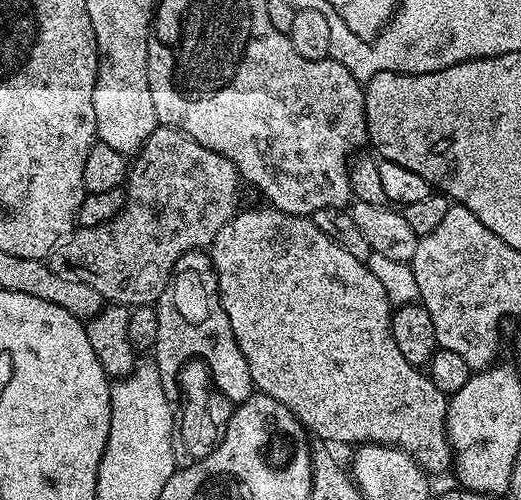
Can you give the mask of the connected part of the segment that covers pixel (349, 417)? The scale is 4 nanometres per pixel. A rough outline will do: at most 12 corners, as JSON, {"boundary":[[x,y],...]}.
{"boundary":[[238,210],[211,248],[253,386],[326,444],[455,463],[368,262]]}

